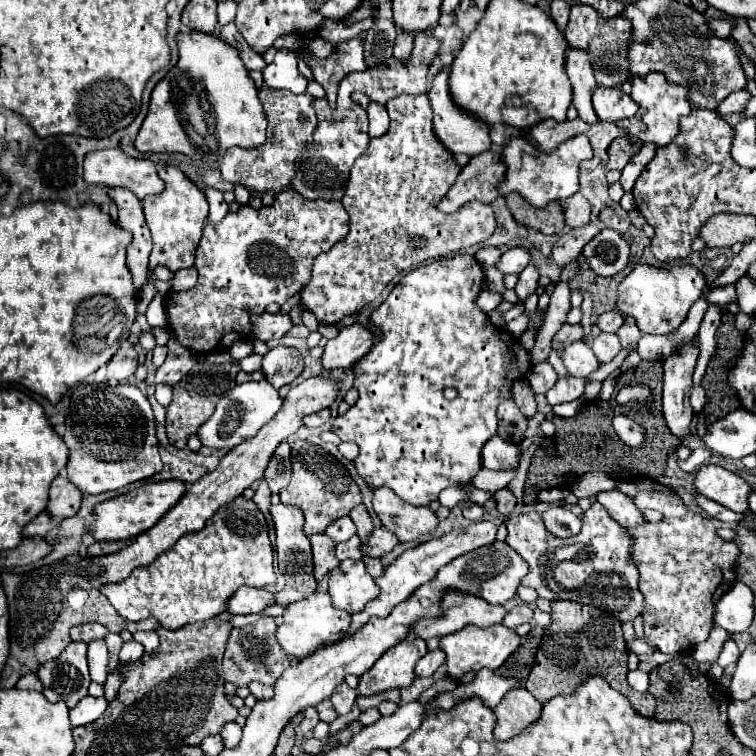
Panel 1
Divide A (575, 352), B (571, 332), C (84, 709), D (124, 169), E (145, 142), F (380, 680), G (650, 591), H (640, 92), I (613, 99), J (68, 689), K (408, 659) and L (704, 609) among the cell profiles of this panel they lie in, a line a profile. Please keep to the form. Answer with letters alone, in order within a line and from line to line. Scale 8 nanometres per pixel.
A
B
C
D
E
F K
G L
H
I
J

